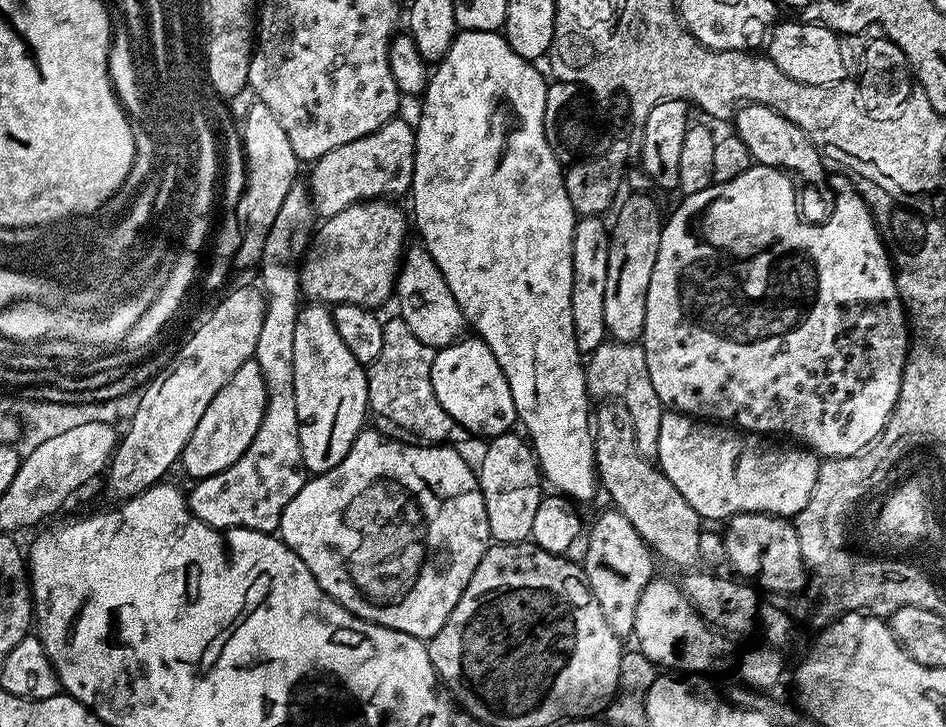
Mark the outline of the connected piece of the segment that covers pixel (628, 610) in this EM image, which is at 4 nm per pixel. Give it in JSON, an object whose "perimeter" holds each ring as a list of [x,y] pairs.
{"perimeter":[[[607,510],[592,524],[588,532],[588,545],[584,548],[582,567],[588,588],[594,594],[598,606],[602,606],[602,614],[606,614],[606,622],[610,622],[610,630],[621,638],[631,637],[635,629],[638,602],[646,590],[648,583],[654,579],[652,558],[654,552],[630,526],[630,518],[615,510]]]}

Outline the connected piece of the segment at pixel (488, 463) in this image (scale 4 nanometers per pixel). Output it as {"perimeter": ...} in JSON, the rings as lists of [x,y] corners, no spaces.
{"perimeter":[[[515,431],[504,433],[502,436],[493,436],[487,441],[488,449],[484,452],[480,464],[484,469],[479,469],[478,479],[482,498],[486,502],[486,514],[488,515],[488,530],[491,539],[498,544],[519,544],[527,541],[532,532],[532,527],[537,527],[538,517],[542,512],[542,471],[536,462],[536,453],[529,441],[523,435],[516,436]]]}

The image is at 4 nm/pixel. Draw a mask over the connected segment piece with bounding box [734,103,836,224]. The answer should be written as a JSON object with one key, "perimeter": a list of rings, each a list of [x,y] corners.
{"perimeter":[[[741,103],[735,109],[734,116],[735,114],[735,135],[740,136],[742,142],[746,142],[746,146],[752,152],[753,161],[771,168],[782,168],[799,181],[798,207],[801,217],[809,224],[823,224],[825,220],[829,220],[832,207],[836,204],[836,192],[826,176],[824,180],[826,169],[820,149],[812,144],[811,138],[794,122],[788,121],[782,114],[767,108],[766,105]]]}

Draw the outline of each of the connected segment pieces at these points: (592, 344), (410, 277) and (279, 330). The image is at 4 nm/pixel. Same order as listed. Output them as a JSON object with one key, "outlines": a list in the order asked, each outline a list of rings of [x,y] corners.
{"outlines":[[[[581,216],[574,226],[574,282],[570,294],[570,310],[574,314],[574,338],[581,354],[590,354],[596,347],[605,343],[606,330],[606,266],[610,258],[610,228],[603,224],[600,216]]],[[[421,245],[407,247],[401,259],[400,271],[396,276],[396,287],[394,289],[396,303],[400,308],[399,317],[404,320],[410,328],[410,332],[414,334],[418,342],[422,342],[425,348],[429,350],[439,350],[448,345],[455,344],[461,339],[467,331],[467,320],[458,306],[457,299],[450,292],[450,288],[446,285],[446,280],[442,278],[442,272],[438,269],[437,263],[430,258],[430,254]]],[[[297,182],[290,186],[290,194],[286,194],[286,198],[282,202],[282,206],[278,209],[278,218],[274,218],[274,226],[270,226],[270,234],[266,234],[266,246],[264,253],[258,265],[258,273],[260,272],[260,284],[264,294],[264,317],[262,318],[262,331],[258,334],[258,346],[254,359],[258,362],[258,366],[262,370],[262,378],[266,382],[266,410],[262,418],[262,426],[258,426],[258,434],[254,434],[254,442],[250,442],[250,446],[246,446],[246,450],[242,454],[242,458],[238,458],[238,462],[234,462],[226,470],[222,470],[213,476],[207,476],[205,480],[197,480],[191,486],[192,492],[187,493],[188,508],[192,511],[203,524],[217,530],[227,530],[230,528],[249,528],[250,530],[258,530],[259,532],[275,533],[280,526],[280,519],[286,510],[286,506],[290,506],[290,502],[294,502],[294,498],[298,494],[298,490],[302,490],[302,486],[310,478],[309,473],[305,471],[302,458],[302,448],[298,442],[298,402],[294,398],[294,322],[298,322],[298,314],[302,307],[302,293],[300,291],[300,269],[298,265],[303,261],[304,253],[308,251],[308,245],[314,235],[314,213],[312,210],[311,195],[303,183]]]]}

